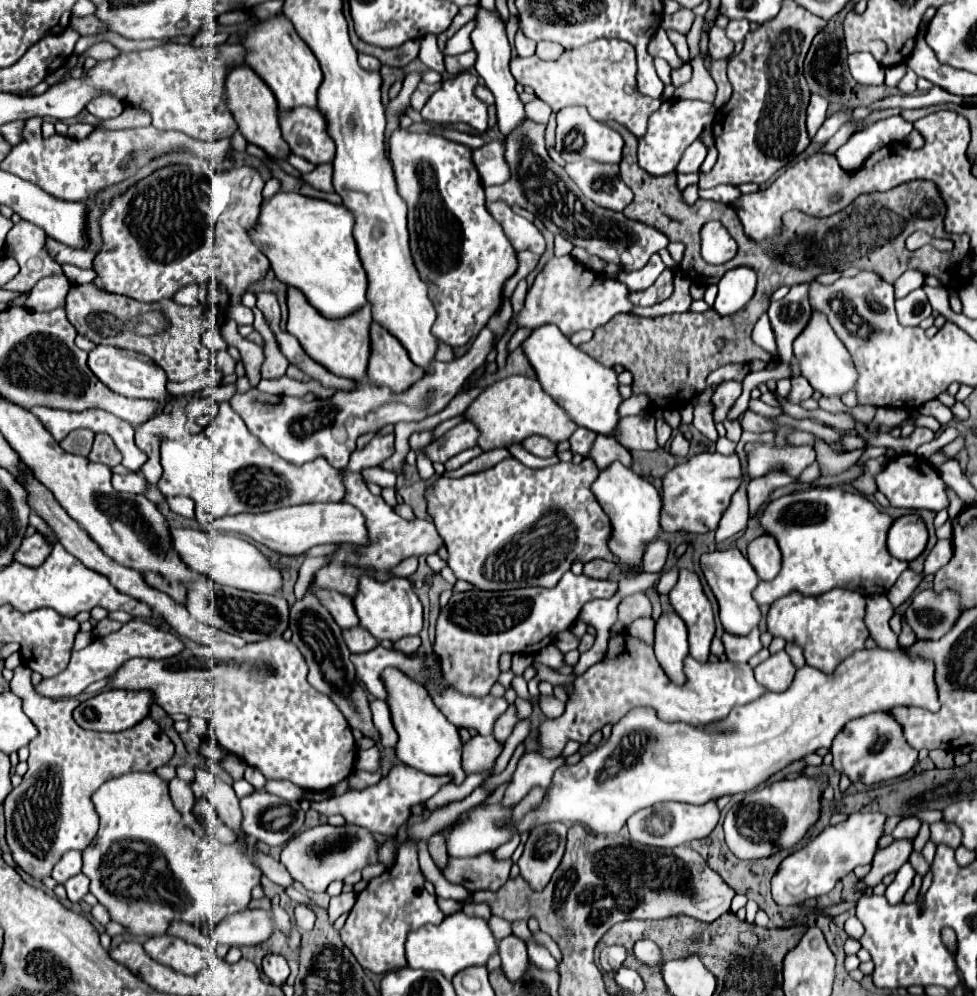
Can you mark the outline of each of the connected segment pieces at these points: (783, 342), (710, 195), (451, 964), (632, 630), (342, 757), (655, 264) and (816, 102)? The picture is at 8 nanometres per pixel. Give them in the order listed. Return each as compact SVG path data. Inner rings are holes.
M807 284L791 286L789 294L769 306L769 318L777 340L777 352L781 362L789 364L793 350L793 340L803 332L811 318L811 304L807 298Z
M715 186L713 192L711 190L701 190L699 192L701 198L705 200L715 200L715 202L723 202L723 204L733 204L739 200L741 192L735 186Z
M455 912L451 916L445 916L445 920L437 926L425 924L423 928L409 932L405 942L405 952L409 968L437 970L443 976L447 976L447 980L451 980L459 970L487 964L487 958L497 952L497 940L493 938L485 920L471 918L463 912Z
M645 616L645 618L637 618L635 622L631 622L629 626L627 626L627 632L631 634L631 636L637 636L637 638L641 638L641 640L645 640L647 644L653 644L653 624L655 624L655 620L651 618L651 616Z
M267 638L255 644L245 644L243 648L233 648L231 644L185 648L179 656L167 660L135 658L111 676L111 688L149 690L155 694L153 702L167 714L183 712L185 716L205 716L211 736L225 752L259 768L265 778L289 780L303 790L329 790L347 778L355 764L357 746L345 716L327 694L317 692L307 682L305 658L293 642L285 642L283 638Z
M655 254L655 256L651 256L651 260L641 270L635 270L635 272L617 272L611 278L623 282L629 292L639 292L639 290L649 288L663 270L665 270L665 264L661 262L659 254Z
M819 94L811 96L809 108L807 108L807 134L809 134L809 138L815 136L815 132L821 128L823 120L827 118L827 108L829 108L829 102L823 96L819 96Z

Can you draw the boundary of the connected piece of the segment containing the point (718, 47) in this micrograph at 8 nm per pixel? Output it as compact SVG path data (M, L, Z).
M711 28L711 32L709 32L709 54L713 60L729 58L733 54L733 42L725 36L723 28Z

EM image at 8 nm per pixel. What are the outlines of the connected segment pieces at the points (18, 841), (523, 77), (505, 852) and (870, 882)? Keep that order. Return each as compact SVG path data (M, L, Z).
M23 666L23 710L39 728L39 736L29 744L29 770L23 782L13 788L3 802L7 820L7 844L15 862L27 874L43 880L69 850L85 850L99 828L99 816L91 804L93 792L109 778L127 772L155 772L173 758L173 742L151 718L117 732L91 732L77 726L71 712L79 700L51 700L39 696L31 684L31 670Z
M595 40L587 46L581 46L575 50L565 50L561 54L561 58L553 60L553 62L545 62L537 56L531 56L531 58L513 56L511 58L511 74L517 80L517 84L533 88L537 98L547 102L555 112L565 106L585 106L595 120L615 120L621 126L625 126L629 132L633 132L637 138L641 138L647 130L647 118L651 116L651 112L655 112L661 106L661 100L649 98L649 96L643 96L641 92L637 92L635 70L637 70L635 68L635 50L631 44L627 44L623 40Z
M511 836L511 840L505 844L505 846L499 846L497 850L495 850L495 856L499 858L511 858L511 854L515 852L515 848L517 848L517 844L519 844L519 838L517 836Z
M895 840L891 846L877 850L877 854L871 862L869 876L857 880L855 888L859 892L863 892L867 888L875 888L883 880L883 876L897 872L907 862L909 854L911 854L911 840Z

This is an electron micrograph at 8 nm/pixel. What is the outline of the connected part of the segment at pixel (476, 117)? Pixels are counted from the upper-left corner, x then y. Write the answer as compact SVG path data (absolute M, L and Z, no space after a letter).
M461 72L441 84L441 88L427 100L427 104L421 110L421 116L431 122L465 122L477 132L487 130L487 106L475 98L473 88L477 84L477 76L469 72Z

